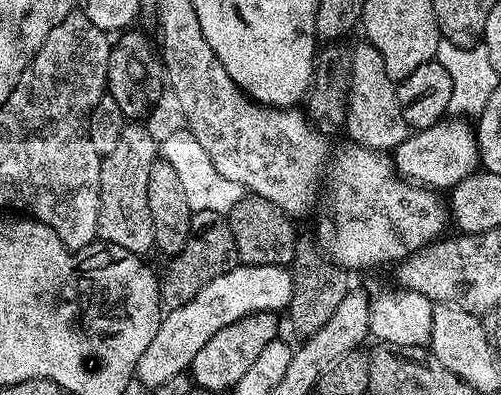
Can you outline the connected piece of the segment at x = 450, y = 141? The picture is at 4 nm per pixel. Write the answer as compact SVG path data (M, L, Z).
M444 119L431 129L412 132L393 150L393 168L398 176L436 191L450 191L480 165L475 129L467 119Z

